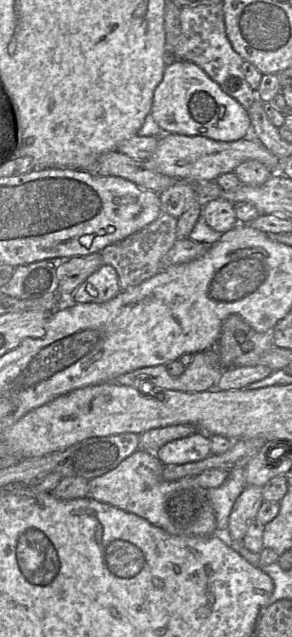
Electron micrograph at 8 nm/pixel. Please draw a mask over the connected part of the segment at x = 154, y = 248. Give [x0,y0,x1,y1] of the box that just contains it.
[100,212,177,290]

